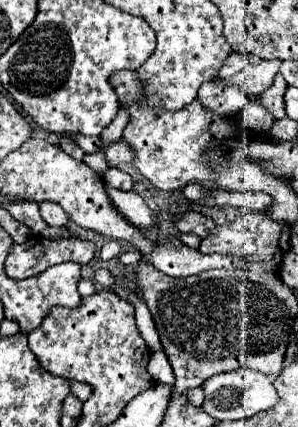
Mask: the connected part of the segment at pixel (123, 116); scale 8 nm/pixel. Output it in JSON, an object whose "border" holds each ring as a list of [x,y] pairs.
{"border":[[[119,106],[119,112],[117,112],[115,120],[113,120],[113,122],[103,130],[103,134],[101,134],[103,144],[111,144],[111,142],[119,140],[119,138],[123,136],[123,130],[125,130],[127,122],[129,122],[129,112],[127,112],[125,106]]]}

